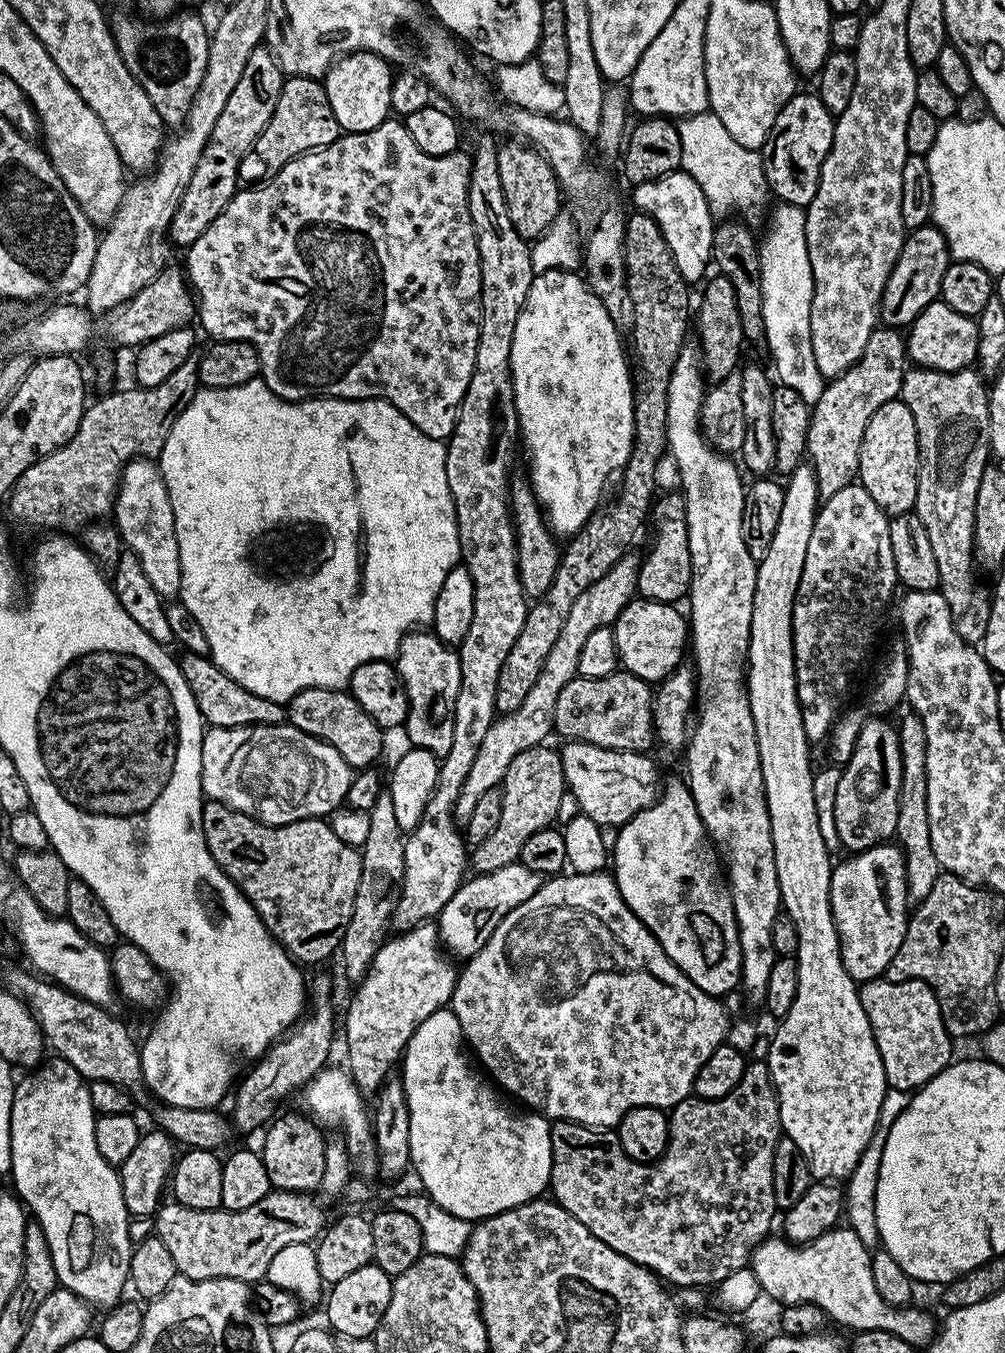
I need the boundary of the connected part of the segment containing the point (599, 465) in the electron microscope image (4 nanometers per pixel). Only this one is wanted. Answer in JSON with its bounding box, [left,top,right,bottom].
[510,268,636,538]

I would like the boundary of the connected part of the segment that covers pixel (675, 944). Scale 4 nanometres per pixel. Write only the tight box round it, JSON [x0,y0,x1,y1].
[610,779,742,998]

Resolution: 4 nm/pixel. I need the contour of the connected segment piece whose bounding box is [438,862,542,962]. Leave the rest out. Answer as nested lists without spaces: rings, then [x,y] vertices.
[[[518,862],[502,866],[502,870],[482,872],[465,879],[454,894],[454,898],[450,898],[450,902],[446,902],[446,906],[440,911],[438,931],[441,945],[453,957],[461,956],[461,961],[471,960],[474,954],[478,954],[478,950],[482,950],[482,946],[486,946],[498,922],[502,922],[502,918],[506,918],[510,910],[522,906],[526,898],[534,898],[541,883],[541,876],[534,874],[534,870],[526,870],[526,866]]]

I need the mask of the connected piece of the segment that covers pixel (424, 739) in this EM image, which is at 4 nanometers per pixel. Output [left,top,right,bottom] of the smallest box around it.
[394,630,462,758]

